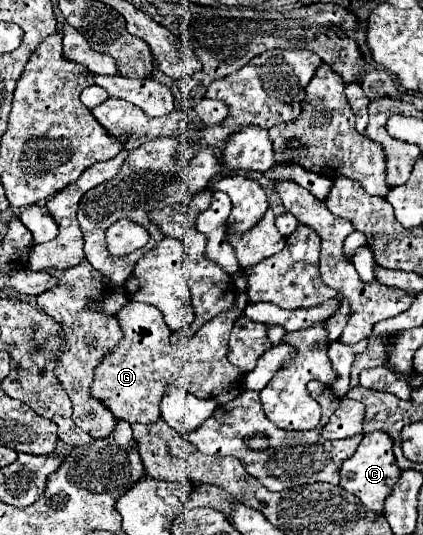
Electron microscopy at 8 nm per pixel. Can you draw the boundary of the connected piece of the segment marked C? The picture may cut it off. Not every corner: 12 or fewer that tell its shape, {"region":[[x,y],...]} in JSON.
{"region":[[366,433],[340,487],[374,513],[398,483],[386,433]]}

